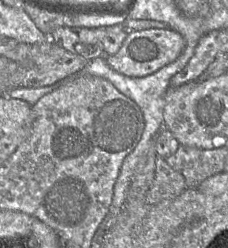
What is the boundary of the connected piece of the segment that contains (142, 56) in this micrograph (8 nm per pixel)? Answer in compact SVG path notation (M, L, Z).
M145 29L128 33L119 51L104 55L110 67L129 77L145 77L175 61L185 48L184 37L172 29Z

